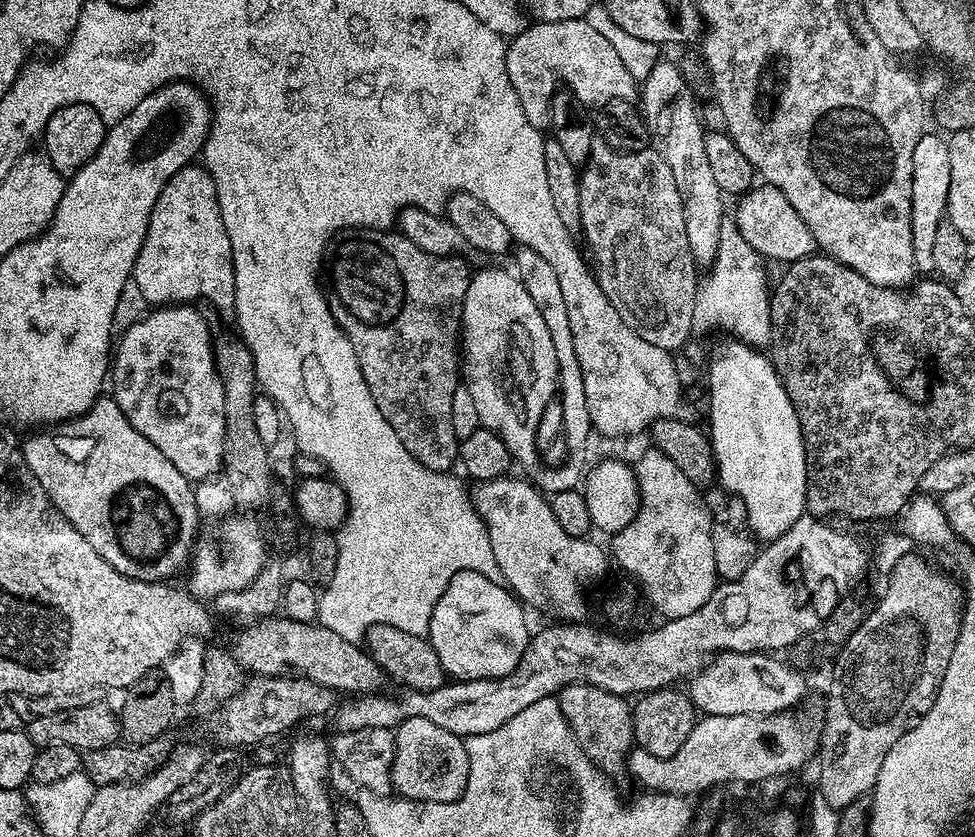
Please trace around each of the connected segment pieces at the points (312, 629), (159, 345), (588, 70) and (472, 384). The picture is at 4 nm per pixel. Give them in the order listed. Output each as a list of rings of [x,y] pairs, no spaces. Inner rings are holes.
[[[277,614],[241,628],[244,629],[230,645],[230,651],[232,659],[241,669],[248,671],[249,668],[249,673],[313,680],[322,686],[330,686],[338,694],[367,694],[385,687],[384,671],[359,643],[342,638],[342,634],[334,634],[334,630],[325,628],[319,622],[303,624]]]
[[[188,302],[153,307],[138,323],[127,325],[121,331],[124,332],[121,336],[119,333],[114,344],[114,355],[110,360],[110,395],[112,399],[116,401],[122,414],[126,414],[130,426],[134,426],[134,430],[138,430],[138,434],[150,438],[150,442],[154,442],[154,446],[158,446],[158,450],[162,450],[162,454],[166,454],[166,458],[170,458],[170,462],[174,462],[174,466],[178,466],[180,473],[190,482],[207,480],[208,477],[217,475],[221,471],[224,462],[224,439],[226,438],[224,379],[220,377],[218,356],[214,348],[212,352],[212,332],[208,329],[208,320],[196,308],[199,307]]]
[[[585,18],[529,23],[516,36],[511,37],[507,45],[506,72],[510,74],[510,82],[522,102],[524,117],[530,122],[530,126],[541,130],[549,127],[552,96],[561,85],[566,86],[567,91],[573,92],[585,106],[599,106],[611,100],[637,99],[638,82],[631,76],[630,71],[626,70],[625,63],[619,58],[614,47],[610,46],[610,42],[602,34],[598,34]]]
[[[484,268],[473,275],[466,290],[462,321],[462,380],[470,390],[470,398],[474,398],[480,427],[490,429],[498,434],[498,438],[502,438],[502,442],[506,442],[506,450],[510,450],[513,461],[519,467],[521,464],[529,477],[535,472],[541,472],[547,477],[550,469],[542,462],[541,449],[536,446],[536,435],[542,410],[546,410],[558,392],[558,362],[544,317],[534,304],[534,299],[524,289],[520,278],[509,272],[503,272],[500,268]]]

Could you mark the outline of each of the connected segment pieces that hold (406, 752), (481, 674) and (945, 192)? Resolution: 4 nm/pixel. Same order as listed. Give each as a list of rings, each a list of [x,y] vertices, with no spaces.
[[[426,718],[403,720],[394,729],[394,735],[396,738],[396,753],[392,763],[392,787],[403,799],[417,802],[433,800],[434,802],[450,804],[463,794],[468,785],[470,758],[461,737],[450,734],[450,730],[442,730],[442,726],[434,726],[434,722],[426,722]]]
[[[462,570],[458,574],[454,574],[454,578],[450,578],[450,582],[442,590],[442,594],[438,598],[438,602],[434,606],[434,610],[430,614],[430,622],[428,623],[428,631],[426,639],[432,643],[434,650],[438,654],[438,658],[442,662],[445,673],[449,677],[456,680],[497,680],[506,674],[510,674],[514,670],[514,666],[518,666],[518,662],[522,658],[522,654],[526,650],[530,639],[530,631],[528,632],[528,620],[524,617],[525,605],[503,583],[497,582],[491,576],[483,576],[474,570]]]
[[[925,131],[914,146],[914,174],[912,175],[912,201],[910,202],[910,226],[914,238],[916,271],[920,274],[936,272],[934,266],[934,241],[938,226],[946,218],[950,194],[950,150],[947,139]]]

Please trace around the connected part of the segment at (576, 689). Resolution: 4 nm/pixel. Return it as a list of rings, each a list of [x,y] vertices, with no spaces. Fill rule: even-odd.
[[[568,684],[565,688],[560,689],[558,699],[562,706],[562,714],[566,718],[570,730],[575,734],[578,746],[582,746],[586,758],[590,758],[590,762],[594,762],[597,768],[609,778],[625,775],[628,756],[636,744],[632,704],[623,696],[610,694],[605,688],[590,686],[589,684]]]

